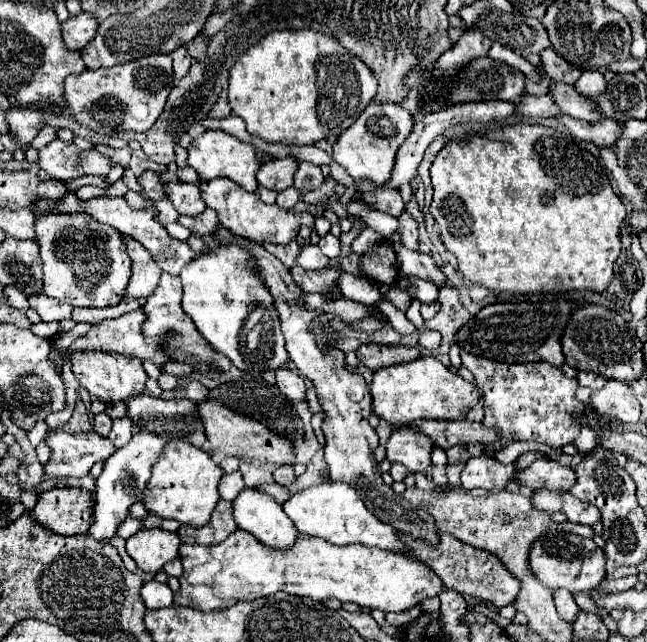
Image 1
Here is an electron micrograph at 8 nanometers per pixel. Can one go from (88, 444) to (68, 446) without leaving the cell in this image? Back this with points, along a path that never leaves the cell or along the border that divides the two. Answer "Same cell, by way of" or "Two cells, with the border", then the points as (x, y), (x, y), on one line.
Same cell, by way of (87, 444)

